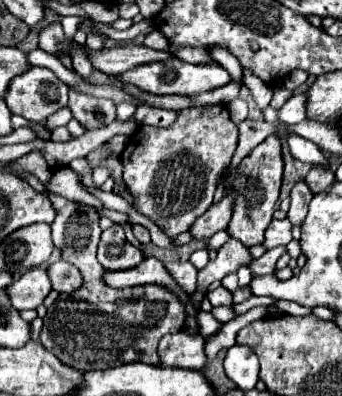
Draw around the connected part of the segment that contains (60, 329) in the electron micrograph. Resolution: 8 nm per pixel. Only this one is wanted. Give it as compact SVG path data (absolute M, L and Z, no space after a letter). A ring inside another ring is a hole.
M48 194L54 210L56 210L56 218L52 222L52 238L54 238L54 246L60 248L62 252L62 260L70 262L72 266L78 266L80 274L82 274L82 286L78 290L74 290L74 294L60 294L60 298L54 302L54 308L44 316L44 328L40 334L40 342L44 344L44 348L48 348L58 360L62 360L62 364L76 368L76 370L106 370L106 368L114 368L120 364L130 364L130 362L144 362L144 364L158 364L158 354L156 354L156 346L160 342L160 338L164 334L176 334L182 330L186 312L180 304L180 300L168 292L162 286L134 286L134 288L112 288L106 284L104 274L106 270L100 266L100 262L96 260L96 246L100 240L100 226L98 226L98 214L92 206L84 206L84 204L74 204L72 200L66 200L62 196L54 196ZM84 316L82 324L76 328L82 328L80 332L70 330L74 326L74 318Z

